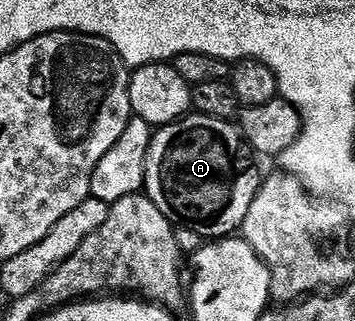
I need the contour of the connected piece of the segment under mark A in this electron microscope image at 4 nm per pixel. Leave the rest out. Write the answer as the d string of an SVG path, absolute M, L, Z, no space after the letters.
M189 113L184 118L177 119L175 123L167 123L167 125L159 128L153 134L152 144L148 150L148 160L146 161L144 191L148 198L154 201L154 205L158 205L158 209L162 209L162 213L167 219L171 219L177 224L186 227L192 227L196 231L196 234L205 240L215 241L225 237L232 237L243 228L244 222L246 221L246 213L250 213L250 205L254 205L254 197L260 191L262 174L260 175L260 167L256 162L258 162L258 159L253 152L252 146L244 139L244 134L240 132L240 128L235 122L218 121L214 117Z

